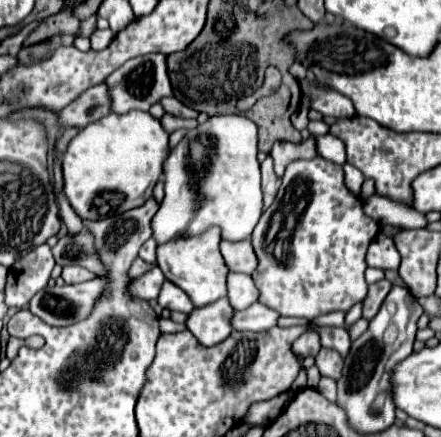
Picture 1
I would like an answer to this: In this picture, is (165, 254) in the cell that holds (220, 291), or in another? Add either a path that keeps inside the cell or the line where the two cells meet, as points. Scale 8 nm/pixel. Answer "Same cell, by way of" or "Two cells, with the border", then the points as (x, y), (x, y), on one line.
Same cell, by way of (210, 279)

